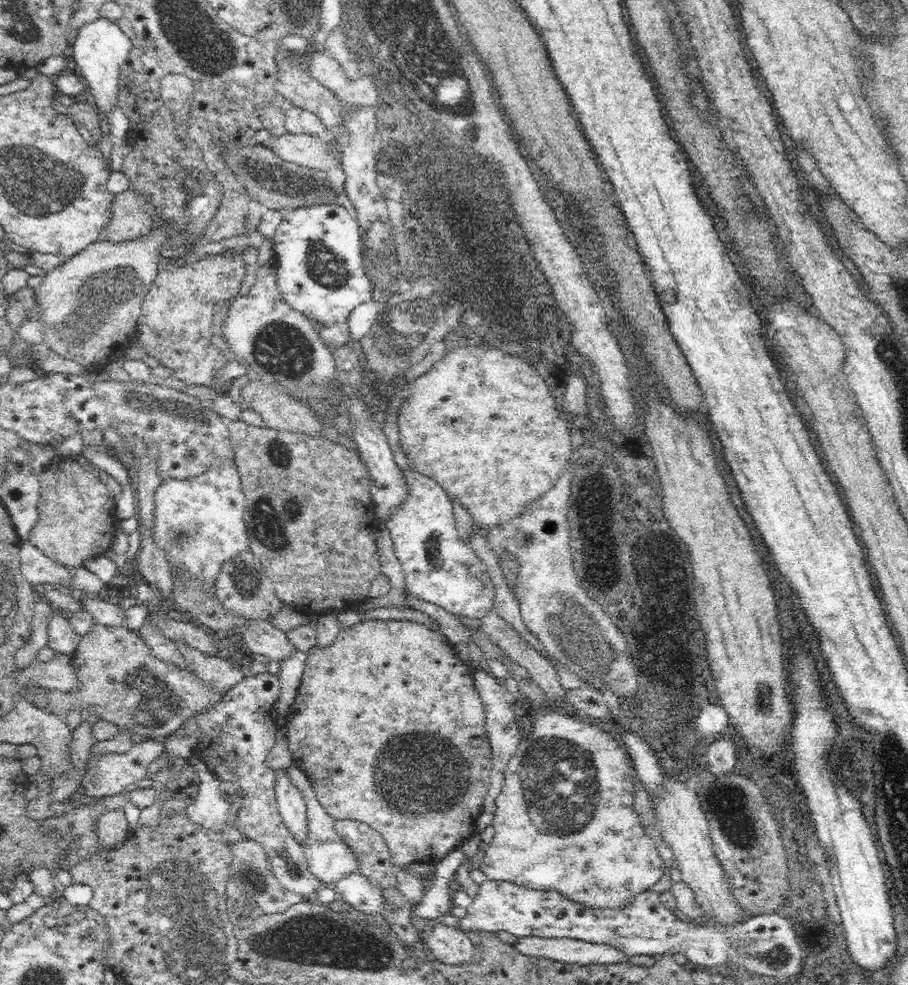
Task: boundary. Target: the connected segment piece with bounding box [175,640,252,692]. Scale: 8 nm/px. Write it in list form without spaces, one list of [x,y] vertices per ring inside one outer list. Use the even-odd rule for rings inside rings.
[[[182,640],[176,641],[175,644],[186,659],[186,663],[191,666],[192,672],[196,673],[202,682],[210,683],[218,691],[230,690],[252,669],[247,662],[241,659],[206,657]],[[235,663],[236,666],[234,666]]]

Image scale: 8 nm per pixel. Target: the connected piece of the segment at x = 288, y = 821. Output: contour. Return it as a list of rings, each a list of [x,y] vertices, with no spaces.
[[[284,769],[276,770],[276,805],[283,823],[289,828],[290,834],[302,845],[308,840],[307,806],[302,793],[292,784]]]

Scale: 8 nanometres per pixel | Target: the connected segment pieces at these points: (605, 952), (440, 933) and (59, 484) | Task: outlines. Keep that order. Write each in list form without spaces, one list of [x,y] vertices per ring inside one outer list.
[[[518,938],[516,949],[528,956],[543,956],[565,963],[581,965],[614,964],[629,958],[618,947],[606,943],[594,944],[572,938]]]
[[[444,921],[434,924],[430,935],[422,937],[421,945],[434,959],[444,964],[469,961],[475,953],[473,942],[460,927],[447,926]]]
[[[66,458],[64,464],[52,460],[38,476],[41,494],[38,498],[38,520],[30,530],[29,541],[46,557],[57,564],[76,570],[90,556],[104,555],[114,541],[116,522],[122,519],[115,514],[115,497],[91,468]]]

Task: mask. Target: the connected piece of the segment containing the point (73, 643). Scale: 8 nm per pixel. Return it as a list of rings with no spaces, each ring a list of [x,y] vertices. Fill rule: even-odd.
[[[57,612],[49,622],[47,647],[54,649],[57,654],[71,656],[78,649],[83,636],[74,631],[67,614]]]

